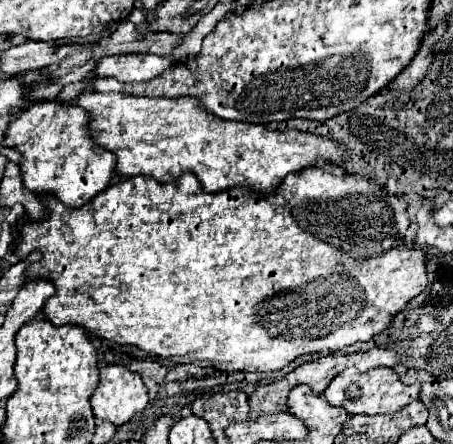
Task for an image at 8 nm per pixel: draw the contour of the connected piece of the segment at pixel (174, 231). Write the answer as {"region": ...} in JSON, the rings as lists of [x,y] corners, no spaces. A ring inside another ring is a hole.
{"region":[[[308,166],[304,172],[292,172],[282,180],[282,188],[274,194],[258,196],[250,188],[230,188],[230,192],[206,194],[198,188],[198,178],[192,172],[182,174],[174,184],[160,184],[148,176],[134,176],[120,180],[118,184],[108,186],[100,192],[90,204],[82,208],[66,208],[54,196],[44,200],[50,208],[50,218],[46,222],[26,222],[22,226],[22,242],[16,242],[16,252],[20,258],[26,258],[32,250],[42,252],[42,260],[30,264],[26,278],[48,278],[56,286],[56,296],[48,298],[44,304],[44,316],[54,326],[76,324],[86,330],[98,330],[98,336],[116,344],[132,344],[148,354],[162,358],[190,358],[196,364],[210,364],[218,370],[240,370],[240,372],[272,372],[286,366],[286,344],[294,348],[294,358],[302,354],[332,354],[350,346],[354,342],[368,342],[370,334],[380,334],[392,326],[392,320],[406,304],[418,296],[428,284],[426,276],[426,252],[408,250],[404,246],[404,234],[410,226],[406,208],[408,202],[396,194],[388,194],[384,186],[376,184],[372,178],[358,178],[354,174],[334,174],[320,166]],[[290,322],[300,326],[300,332],[290,334]]]}

